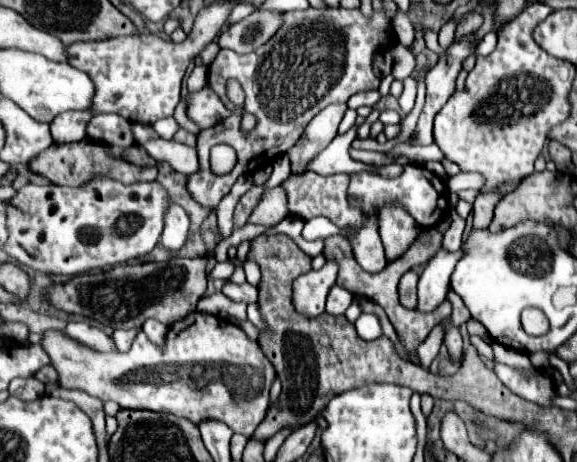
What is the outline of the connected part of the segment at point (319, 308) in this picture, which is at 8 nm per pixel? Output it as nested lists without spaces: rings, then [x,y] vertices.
[[[327,260],[321,270],[311,270],[293,282],[293,304],[297,312],[305,316],[319,316],[325,312],[325,298],[337,280],[339,266],[335,260]]]

